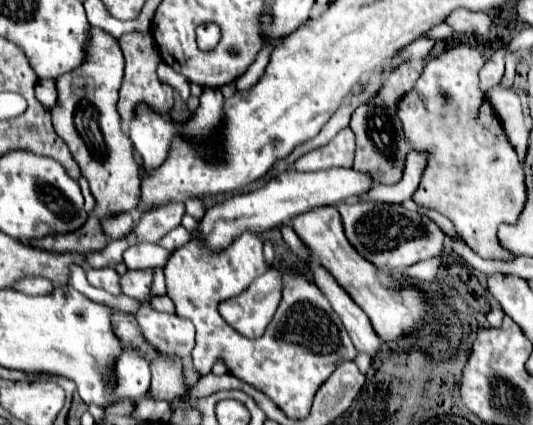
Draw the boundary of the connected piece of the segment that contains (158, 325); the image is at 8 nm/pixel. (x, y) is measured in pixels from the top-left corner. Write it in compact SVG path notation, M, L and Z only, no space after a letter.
M145 303L135 317L139 329L143 329L145 333L145 341L151 347L157 347L165 353L177 353L179 357L183 357L187 381L193 385L197 377L191 363L191 351L195 347L195 327L191 325L191 321L179 319L177 315L157 313L151 309L149 303Z

